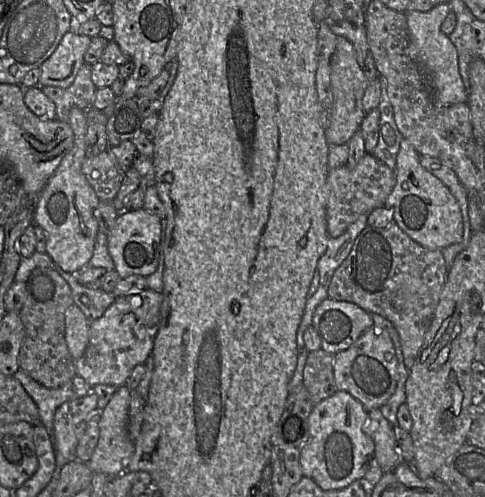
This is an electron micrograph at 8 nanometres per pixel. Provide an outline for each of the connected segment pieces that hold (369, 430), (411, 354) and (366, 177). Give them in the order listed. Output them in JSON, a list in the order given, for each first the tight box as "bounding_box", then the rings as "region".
[{"bounding_box":[364,408,403,473],"region":[[[379,408],[368,411],[364,431],[374,441],[374,457],[383,473],[392,471],[403,463],[397,448],[393,425],[382,415]]]},{"bounding_box":[328,222,447,370],"region":[[[395,222],[384,228],[367,224],[348,257],[334,272],[328,296],[352,302],[370,314],[376,313],[388,319],[399,334],[404,365],[410,370],[432,321],[447,272],[441,250],[417,243]]]},{"bounding_box":[327,153,397,237],"region":[[[366,153],[358,164],[350,169],[346,165],[329,169],[327,229],[330,237],[341,236],[362,214],[369,214],[376,208],[385,205],[397,182],[396,170],[385,162]]]}]

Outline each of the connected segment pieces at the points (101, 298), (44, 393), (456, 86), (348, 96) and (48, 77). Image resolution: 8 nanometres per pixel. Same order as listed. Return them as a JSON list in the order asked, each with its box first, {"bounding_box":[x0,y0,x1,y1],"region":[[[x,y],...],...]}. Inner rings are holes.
[{"bounding_box":[54,264,114,323],"region":[[[57,264],[54,269],[65,279],[71,288],[74,303],[80,308],[89,323],[100,318],[108,307],[114,302],[112,293],[107,293],[101,288],[90,289],[82,285],[75,274],[65,272]]]},{"bounding_box":[13,368,75,443],"region":[[[19,368],[13,376],[20,382],[37,405],[41,423],[44,425],[53,443],[53,421],[55,412],[60,405],[75,397],[72,380],[59,388],[51,389],[33,380],[21,368]]]},{"bounding_box":[406,3,468,106],"region":[[[441,3],[429,11],[411,10],[406,12],[409,34],[407,54],[427,73],[433,98],[441,106],[468,102],[468,92],[459,72],[457,49],[449,36],[441,29],[442,23],[450,11],[449,3]]]},{"bounding_box":[325,36,369,144],"region":[[[338,36],[336,49],[331,59],[333,104],[325,130],[328,144],[346,144],[360,130],[361,123],[367,114],[363,108],[363,96],[369,83],[363,68],[358,63],[353,44],[346,37]]]},{"bounding_box":[37,31,91,88],"region":[[[68,31],[53,54],[40,66],[41,74],[37,86],[66,88],[72,84],[81,66],[91,37]]]}]

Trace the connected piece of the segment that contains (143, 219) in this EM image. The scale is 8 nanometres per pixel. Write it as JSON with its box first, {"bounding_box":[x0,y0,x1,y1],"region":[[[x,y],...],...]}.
{"bounding_box":[107,208,161,278],"region":[[[144,208],[124,210],[115,220],[114,226],[107,234],[108,251],[113,259],[115,271],[120,278],[130,275],[148,277],[157,268],[159,260],[159,244],[161,241],[161,218]]]}

